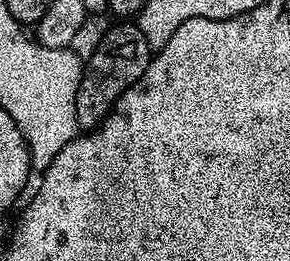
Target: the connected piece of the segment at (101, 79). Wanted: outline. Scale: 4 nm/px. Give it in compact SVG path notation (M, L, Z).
M117 22L117 25L98 42L84 61L79 90L75 98L77 127L92 130L113 111L113 103L147 70L151 49L147 38L137 29L136 23Z

